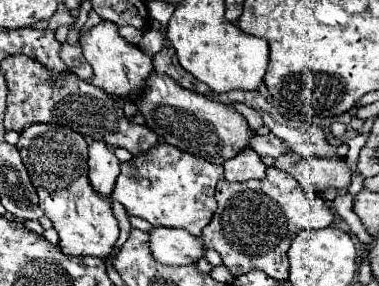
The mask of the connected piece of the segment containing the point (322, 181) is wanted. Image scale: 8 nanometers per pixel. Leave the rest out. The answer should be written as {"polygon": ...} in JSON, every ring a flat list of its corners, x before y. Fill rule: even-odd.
{"polygon":[[294,151,282,153,274,167,290,173,300,181,306,193,322,193,330,187,346,189,350,187,354,169,346,165,346,159,308,159]]}

